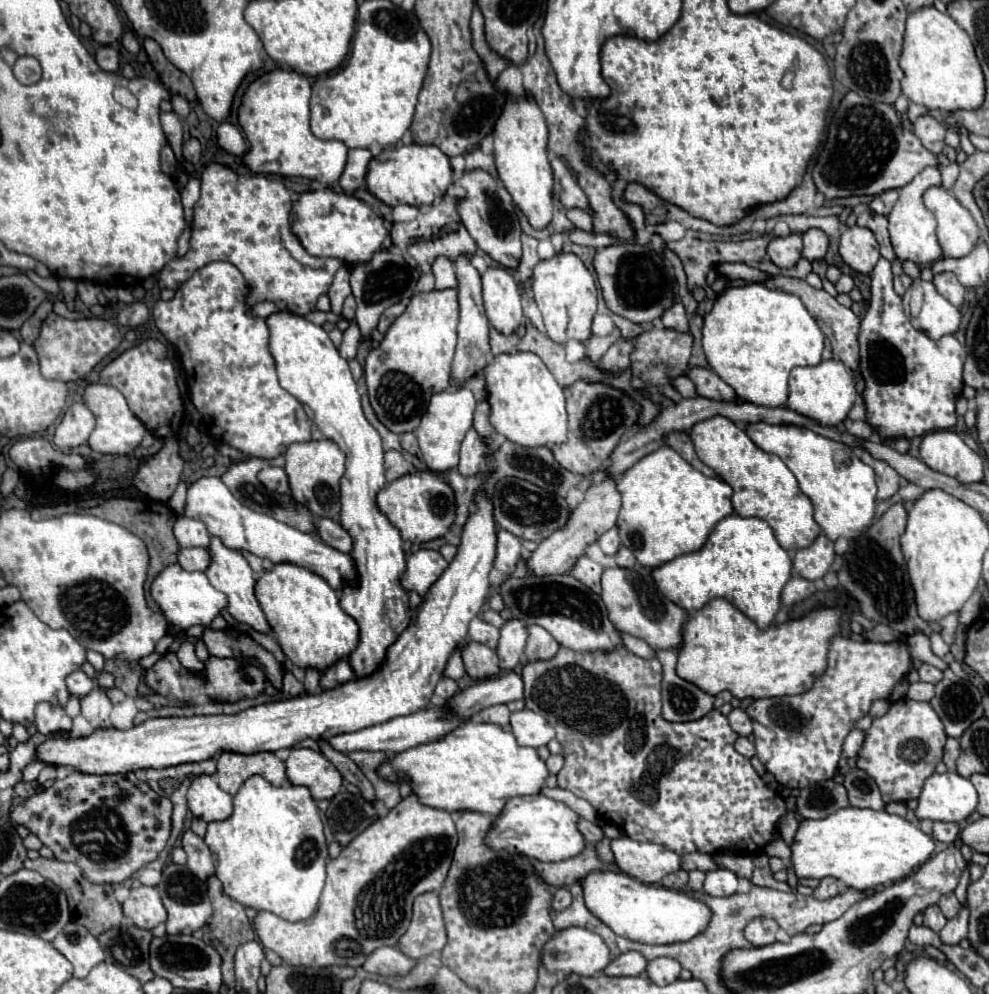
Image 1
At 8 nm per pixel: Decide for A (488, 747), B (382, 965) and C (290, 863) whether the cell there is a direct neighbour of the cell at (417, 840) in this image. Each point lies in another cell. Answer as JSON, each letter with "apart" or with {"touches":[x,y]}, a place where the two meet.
{"A":{"touches":[431,805]},"B":{"touches":[375,949]},"C":{"touches":[301,919]}}

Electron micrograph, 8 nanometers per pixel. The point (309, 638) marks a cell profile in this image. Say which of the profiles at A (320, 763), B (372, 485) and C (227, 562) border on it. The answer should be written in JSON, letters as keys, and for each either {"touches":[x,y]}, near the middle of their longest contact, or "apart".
{"A":"apart","B":{"touches":[354,621]},"C":{"touches":[261,609]}}

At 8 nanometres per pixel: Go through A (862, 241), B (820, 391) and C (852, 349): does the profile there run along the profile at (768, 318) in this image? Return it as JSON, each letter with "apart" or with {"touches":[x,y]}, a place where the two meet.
{"A":"apart","B":{"touches":[789,375]},"C":{"touches":[802,305]}}

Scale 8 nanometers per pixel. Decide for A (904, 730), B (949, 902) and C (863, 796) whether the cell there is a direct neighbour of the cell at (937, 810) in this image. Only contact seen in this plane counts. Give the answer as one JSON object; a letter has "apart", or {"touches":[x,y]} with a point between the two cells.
{"A":{"touches":[924,782]},"B":"apart","C":"apart"}

